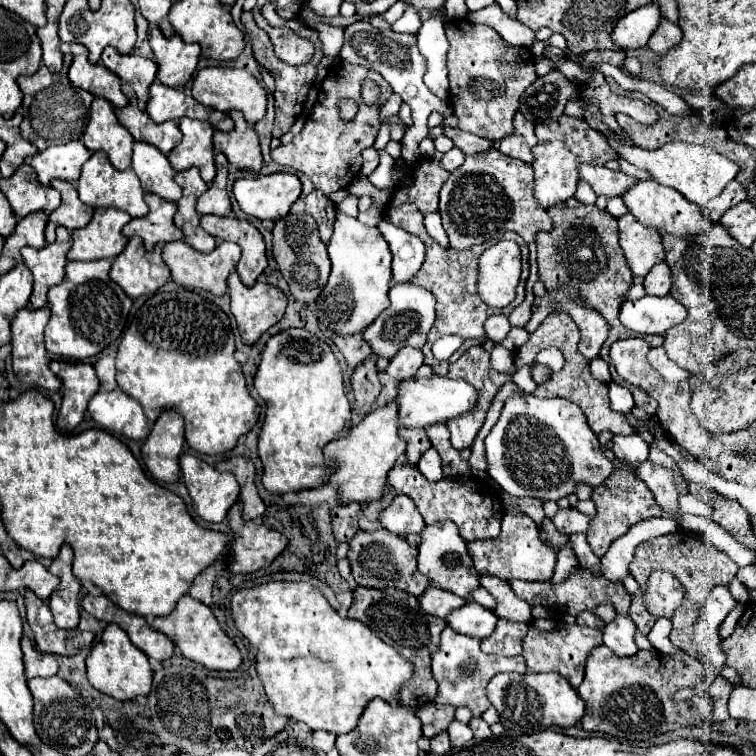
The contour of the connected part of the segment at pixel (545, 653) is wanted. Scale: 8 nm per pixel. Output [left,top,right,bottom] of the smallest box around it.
[524,619,602,689]

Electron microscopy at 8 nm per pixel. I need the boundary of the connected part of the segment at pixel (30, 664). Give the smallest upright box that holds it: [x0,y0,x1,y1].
[22,635,58,677]

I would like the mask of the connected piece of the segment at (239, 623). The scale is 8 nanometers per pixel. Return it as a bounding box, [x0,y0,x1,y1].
[230,581,412,735]

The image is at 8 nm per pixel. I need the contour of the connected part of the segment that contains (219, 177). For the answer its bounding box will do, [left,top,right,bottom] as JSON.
[198,153,230,215]

